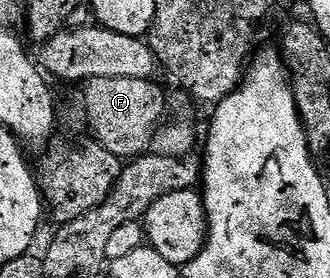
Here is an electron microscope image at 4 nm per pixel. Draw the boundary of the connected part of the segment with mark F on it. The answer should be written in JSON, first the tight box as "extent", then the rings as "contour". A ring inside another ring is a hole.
{"extent":[83,78,164,160],"contour":[[[90,78],[83,83],[84,114],[88,117],[89,128],[92,129],[91,137],[121,160],[139,158],[152,145],[152,135],[158,129],[160,113],[164,110],[164,90],[154,83],[155,81],[147,78]]]}

